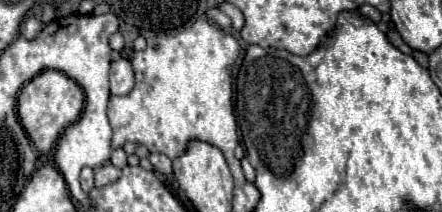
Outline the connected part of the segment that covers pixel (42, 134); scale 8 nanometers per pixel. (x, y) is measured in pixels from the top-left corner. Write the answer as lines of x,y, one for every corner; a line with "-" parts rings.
46,69
22,87
18,97
18,115
22,119
28,137
32,139
34,147
42,155
42,161
50,157
50,151
54,149
60,133
80,117
82,107
84,107
82,89
76,85
76,81
66,77
62,71

